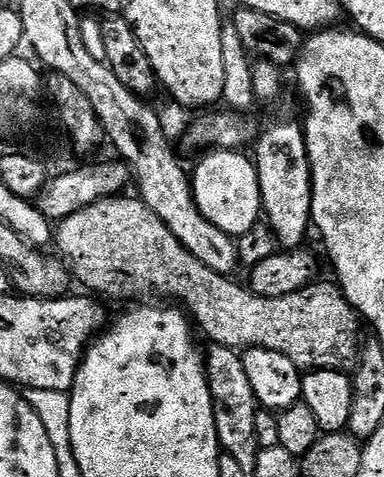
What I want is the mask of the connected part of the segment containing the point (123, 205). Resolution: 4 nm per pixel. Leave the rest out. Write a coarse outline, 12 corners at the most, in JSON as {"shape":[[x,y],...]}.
{"shape":[[133,197],[59,220],[71,278],[177,299],[215,346],[357,366],[335,282],[262,297],[214,273]]}

